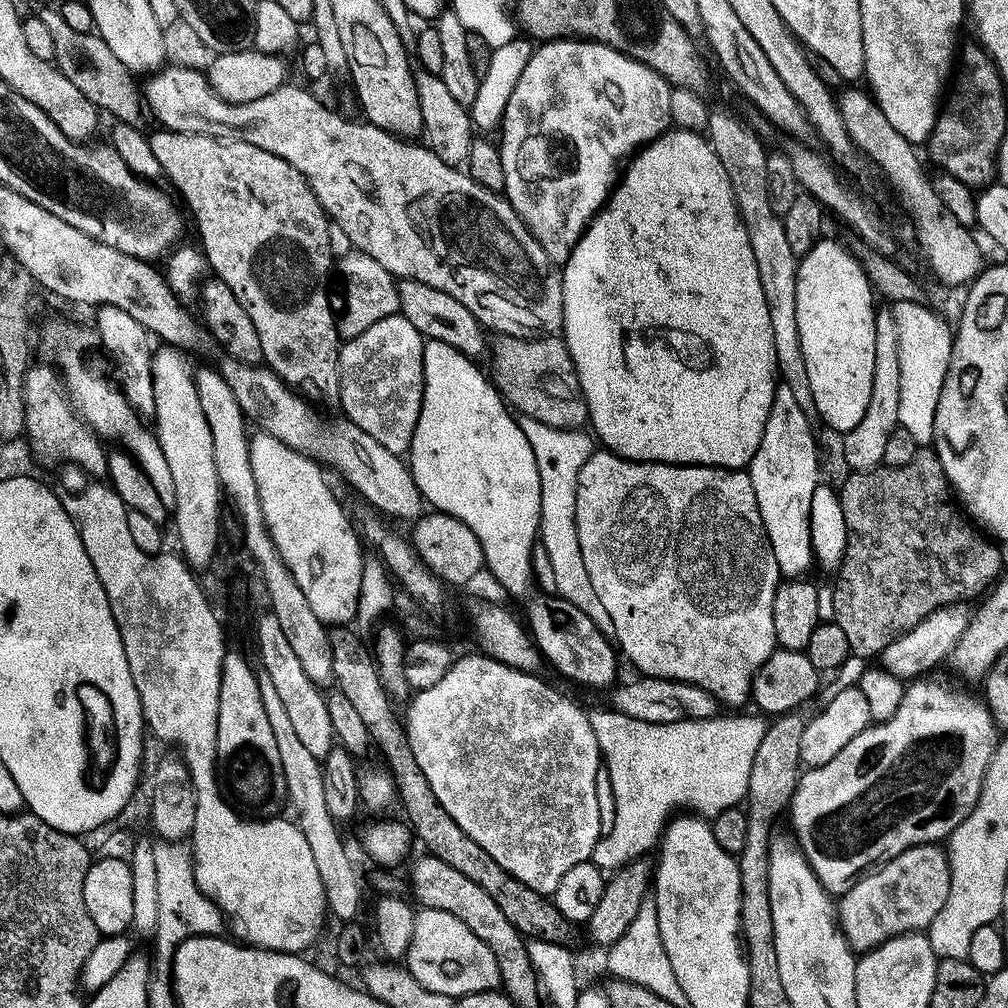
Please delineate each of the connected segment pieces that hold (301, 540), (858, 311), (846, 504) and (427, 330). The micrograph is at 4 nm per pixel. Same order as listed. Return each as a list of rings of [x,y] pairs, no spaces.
[[[260,430],[256,434],[248,442],[250,466],[257,483],[265,525],[276,534],[273,535],[274,546],[285,547],[278,532],[292,540],[292,556],[288,550],[281,551],[281,560],[290,565],[294,580],[306,594],[314,614],[328,626],[351,625],[356,620],[366,559],[365,553],[360,553],[361,537],[354,524],[348,521],[343,506],[336,501],[331,486],[324,481],[319,463],[270,433]]]
[[[821,238],[816,245],[804,256],[798,260],[798,334],[802,342],[802,358],[806,358],[806,378],[810,378],[810,394],[814,398],[814,406],[816,407],[815,415],[821,416],[837,434],[843,434],[854,430],[854,426],[858,426],[858,422],[862,422],[862,414],[866,414],[866,406],[870,406],[870,394],[874,386],[874,326],[876,325],[877,305],[872,305],[874,301],[874,289],[872,284],[866,278],[866,274],[862,270],[859,260],[851,251],[848,252],[836,240],[828,240]]]
[[[921,447],[917,451],[916,457],[910,462],[906,462],[906,466],[894,466],[893,468],[881,466],[872,468],[869,472],[852,470],[847,474],[849,476],[845,478],[844,485],[838,488],[839,498],[842,503],[842,515],[845,518],[846,542],[844,556],[834,576],[836,577],[833,587],[835,622],[842,628],[843,633],[846,634],[853,657],[879,657],[883,653],[884,648],[890,646],[890,642],[894,642],[902,634],[914,630],[914,626],[918,626],[918,622],[925,620],[934,610],[944,608],[947,604],[971,601],[971,596],[978,595],[977,597],[979,597],[1001,575],[1000,552],[996,549],[999,547],[983,531],[973,527],[969,517],[958,507],[946,474],[942,470],[942,462],[937,458],[935,451],[931,447]]]
[[[401,279],[396,285],[398,302],[400,303],[399,315],[414,322],[414,330],[418,330],[425,338],[441,340],[447,345],[454,346],[464,356],[473,358],[479,355],[488,346],[488,338],[483,325],[478,321],[466,306],[456,298],[446,294],[446,290],[434,290],[434,286],[426,286],[426,282]]]

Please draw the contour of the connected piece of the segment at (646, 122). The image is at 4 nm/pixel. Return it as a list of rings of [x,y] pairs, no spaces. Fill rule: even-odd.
[[[565,38],[562,40],[549,40],[547,42],[541,43],[539,47],[533,51],[532,57],[526,64],[526,68],[524,68],[522,71],[522,76],[520,76],[520,80],[518,80],[518,84],[516,84],[516,88],[514,88],[514,92],[512,92],[512,96],[510,96],[510,100],[505,108],[504,118],[500,125],[500,133],[502,132],[502,142],[499,141],[498,147],[500,149],[500,153],[502,154],[502,168],[505,171],[505,183],[503,191],[505,199],[511,202],[513,210],[515,210],[515,212],[523,218],[524,224],[527,225],[533,234],[535,234],[539,244],[542,246],[543,250],[546,251],[547,256],[552,260],[553,265],[562,266],[568,261],[570,254],[573,252],[574,246],[580,240],[582,233],[587,228],[588,222],[591,221],[593,217],[596,216],[596,213],[598,213],[604,207],[604,205],[608,203],[608,197],[611,195],[611,191],[614,185],[617,183],[618,169],[621,167],[622,162],[627,161],[629,157],[633,155],[633,153],[643,148],[645,144],[649,144],[652,140],[656,140],[657,137],[669,131],[670,125],[673,123],[670,112],[670,96],[672,90],[672,85],[669,84],[667,80],[663,80],[661,76],[654,70],[650,70],[642,62],[631,60],[626,54],[622,54],[618,50],[614,50],[605,44],[598,44],[590,40],[582,40],[579,38]]]

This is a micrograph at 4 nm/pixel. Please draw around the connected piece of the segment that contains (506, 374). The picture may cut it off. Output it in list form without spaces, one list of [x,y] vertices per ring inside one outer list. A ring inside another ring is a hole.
[[[497,335],[491,341],[492,372],[490,379],[497,392],[520,416],[538,418],[546,426],[583,429],[589,423],[588,404],[578,382],[570,350],[559,335],[536,336]]]

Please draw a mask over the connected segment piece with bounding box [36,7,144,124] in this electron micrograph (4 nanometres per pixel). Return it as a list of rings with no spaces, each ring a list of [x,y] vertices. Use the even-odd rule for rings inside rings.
[[[55,7],[39,9],[36,15],[50,32],[54,44],[53,63],[59,71],[66,75],[66,78],[81,90],[87,100],[99,111],[112,114],[114,116],[112,118],[119,123],[139,123],[138,120],[142,114],[144,115],[144,103],[139,85],[136,86],[133,73],[124,63],[119,62],[99,33],[71,29],[63,21],[59,9]]]

